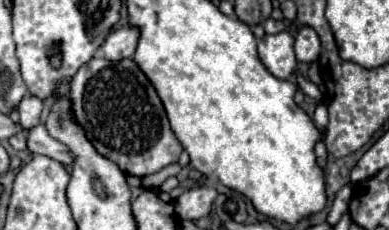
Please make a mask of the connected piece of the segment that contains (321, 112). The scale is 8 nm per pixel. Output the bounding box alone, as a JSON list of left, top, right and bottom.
[313,103,328,131]

